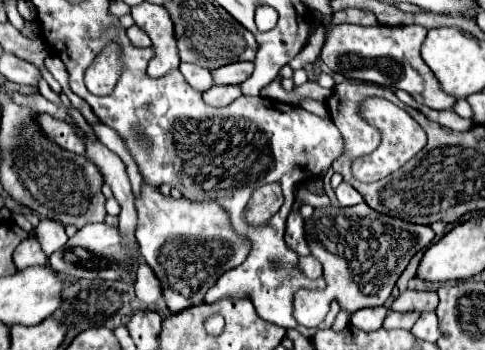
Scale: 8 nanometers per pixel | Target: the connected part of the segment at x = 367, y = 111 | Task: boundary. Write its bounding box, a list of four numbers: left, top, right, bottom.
[353,97,425,183]

